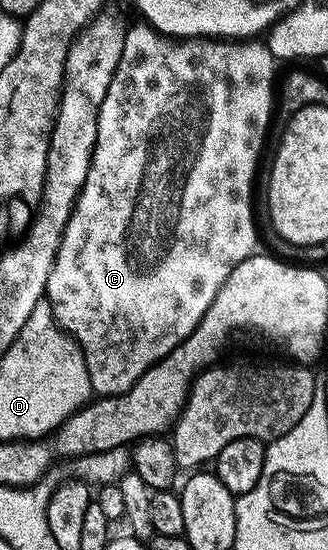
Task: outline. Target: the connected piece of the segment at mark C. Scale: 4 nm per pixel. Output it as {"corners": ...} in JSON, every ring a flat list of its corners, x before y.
{"corners":[[145,22,127,27,124,38,124,54,120,54,120,66,112,74,112,86,104,94,104,106,100,106,96,146,88,170,88,178,74,201,74,209,68,218,68,226,62,232,54,265,48,274,45,299,52,306,54,317,63,332,70,333,82,348,84,362,88,366,91,393,103,396,122,396,156,362,160,362,176,345,184,342,198,329,208,306,216,298,220,286,248,257,255,255,254,243,259,243,255,228,252,189,255,173,263,155,262,143,266,140,266,127,270,124,270,111,276,108,276,61,265,43,254,38,175,38,165,36,157,28]]}

